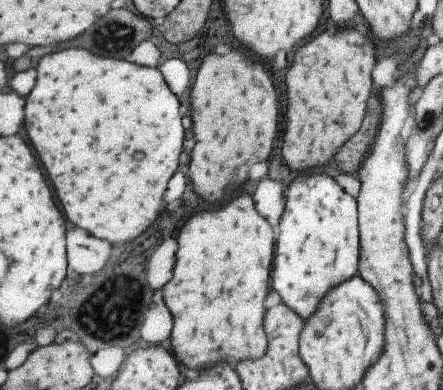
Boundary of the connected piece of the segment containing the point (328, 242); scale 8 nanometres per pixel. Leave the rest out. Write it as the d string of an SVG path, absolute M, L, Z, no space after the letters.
M307 174L295 182L291 188L289 188L289 194L287 194L287 206L285 206L285 214L283 214L283 220L281 220L281 226L279 226L279 250L275 250L275 266L274 273L272 274L272 290L275 290L283 303L291 307L291 310L297 311L307 322L322 305L322 300L341 283L351 280L357 272L359 272L359 216L357 216L357 204L358 199L349 196L331 176L325 174Z

